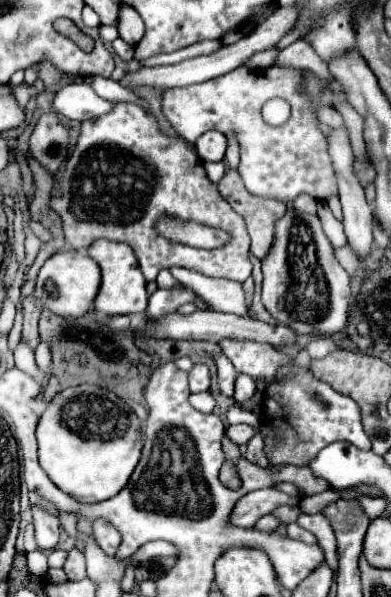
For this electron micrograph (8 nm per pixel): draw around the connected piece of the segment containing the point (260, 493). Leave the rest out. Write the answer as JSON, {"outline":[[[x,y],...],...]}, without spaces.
{"outline":[[[275,486],[271,488],[263,488],[263,490],[255,490],[255,492],[249,492],[245,494],[233,508],[231,516],[229,516],[229,522],[233,526],[239,526],[239,528],[253,528],[255,522],[265,516],[265,514],[271,514],[273,508],[281,506],[281,504],[288,504],[291,506],[298,506],[300,499],[292,498],[279,492]]]}

